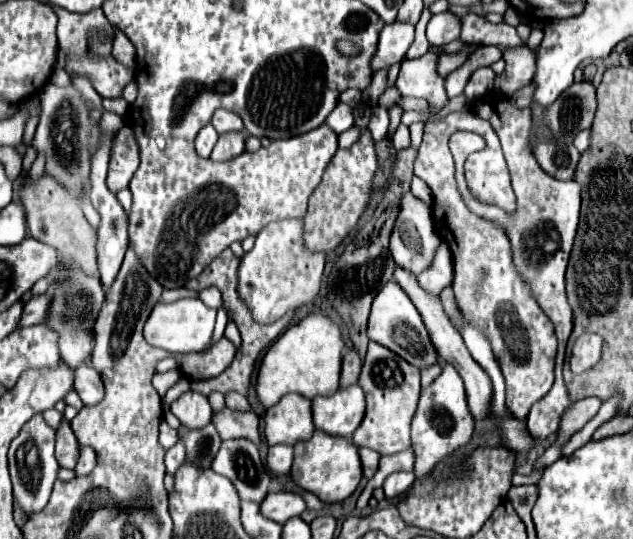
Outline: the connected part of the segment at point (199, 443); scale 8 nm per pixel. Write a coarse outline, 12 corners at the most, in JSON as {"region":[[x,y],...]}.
{"region":[[214,423],[182,425],[186,459],[202,471],[212,467],[220,443]]}

